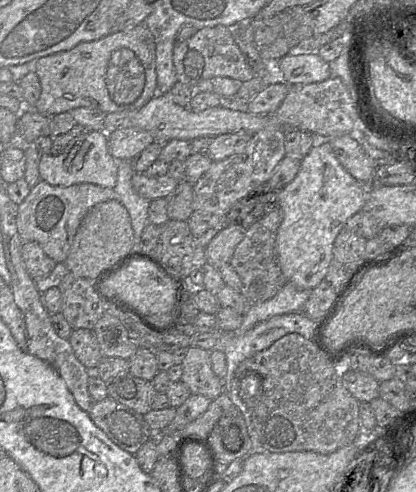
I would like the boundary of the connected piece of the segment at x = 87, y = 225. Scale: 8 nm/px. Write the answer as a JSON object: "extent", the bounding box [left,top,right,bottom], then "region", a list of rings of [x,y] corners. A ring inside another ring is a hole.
{"extent":[64,200,136,280],"region":[[[108,200],[92,207],[83,218],[64,262],[69,272],[92,280],[105,267],[115,263],[136,246],[130,215],[118,200]]]}

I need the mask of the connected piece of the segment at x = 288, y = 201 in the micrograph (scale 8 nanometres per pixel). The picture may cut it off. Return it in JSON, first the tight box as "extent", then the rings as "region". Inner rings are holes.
{"extent":[275,140,367,290],"region":[[[318,140],[301,160],[296,177],[278,191],[282,221],[275,248],[285,282],[312,290],[326,276],[333,261],[333,244],[346,221],[363,209],[367,188],[339,162],[329,140]]]}

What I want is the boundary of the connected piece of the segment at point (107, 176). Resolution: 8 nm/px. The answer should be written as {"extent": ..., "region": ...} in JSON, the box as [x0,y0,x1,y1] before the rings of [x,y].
{"extent":[39,131,118,189],"region":[[[90,131],[72,139],[59,155],[41,155],[39,177],[53,186],[89,183],[114,189],[118,178],[118,161],[109,152],[108,134],[105,131]]]}

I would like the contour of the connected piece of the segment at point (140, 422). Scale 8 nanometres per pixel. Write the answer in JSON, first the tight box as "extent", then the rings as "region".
{"extent":[88,396,154,455],"region":[[[109,396],[93,402],[88,414],[112,442],[132,455],[135,455],[148,440],[154,438],[154,432],[144,415]]]}

